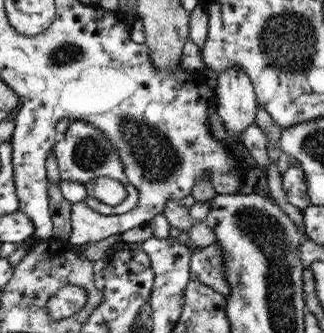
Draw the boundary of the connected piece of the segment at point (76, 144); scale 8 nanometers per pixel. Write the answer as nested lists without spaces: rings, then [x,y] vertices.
[[[81,120],[70,122],[67,131],[65,131],[65,137],[63,137],[63,140],[55,142],[52,152],[55,153],[55,158],[57,158],[60,179],[63,181],[78,181],[86,184],[96,178],[111,178],[125,186],[128,196],[119,205],[115,206],[107,205],[105,202],[88,195],[84,201],[92,206],[97,213],[111,216],[125,214],[136,209],[139,204],[139,190],[128,180],[124,162],[120,159],[120,153],[117,153],[117,149],[113,147],[112,142],[100,129],[97,129],[97,126]]]

